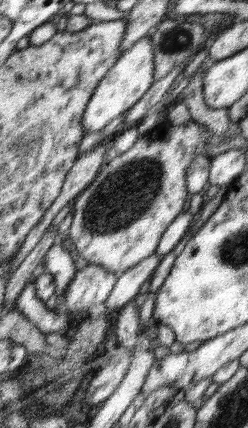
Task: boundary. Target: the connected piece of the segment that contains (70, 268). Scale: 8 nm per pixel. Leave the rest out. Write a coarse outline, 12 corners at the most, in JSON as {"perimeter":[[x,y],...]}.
{"perimeter":[[58,240],[43,257],[60,302],[77,272],[72,250]]}

